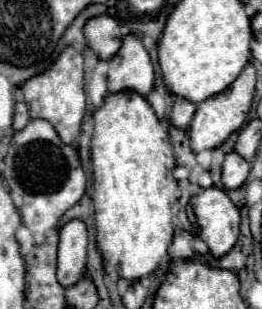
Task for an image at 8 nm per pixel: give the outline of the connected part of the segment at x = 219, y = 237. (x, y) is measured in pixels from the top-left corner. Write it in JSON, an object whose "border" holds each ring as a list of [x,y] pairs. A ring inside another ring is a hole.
{"border":[[[219,187],[201,189],[193,199],[199,237],[207,243],[213,257],[225,255],[239,237],[239,209]]]}

